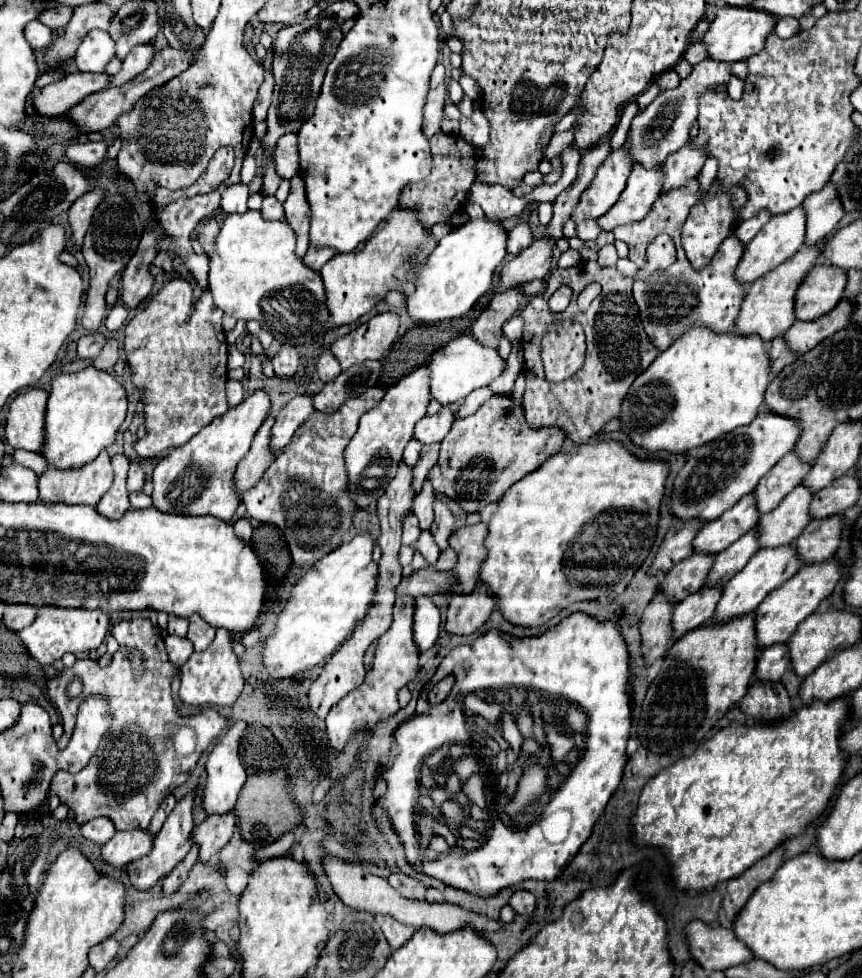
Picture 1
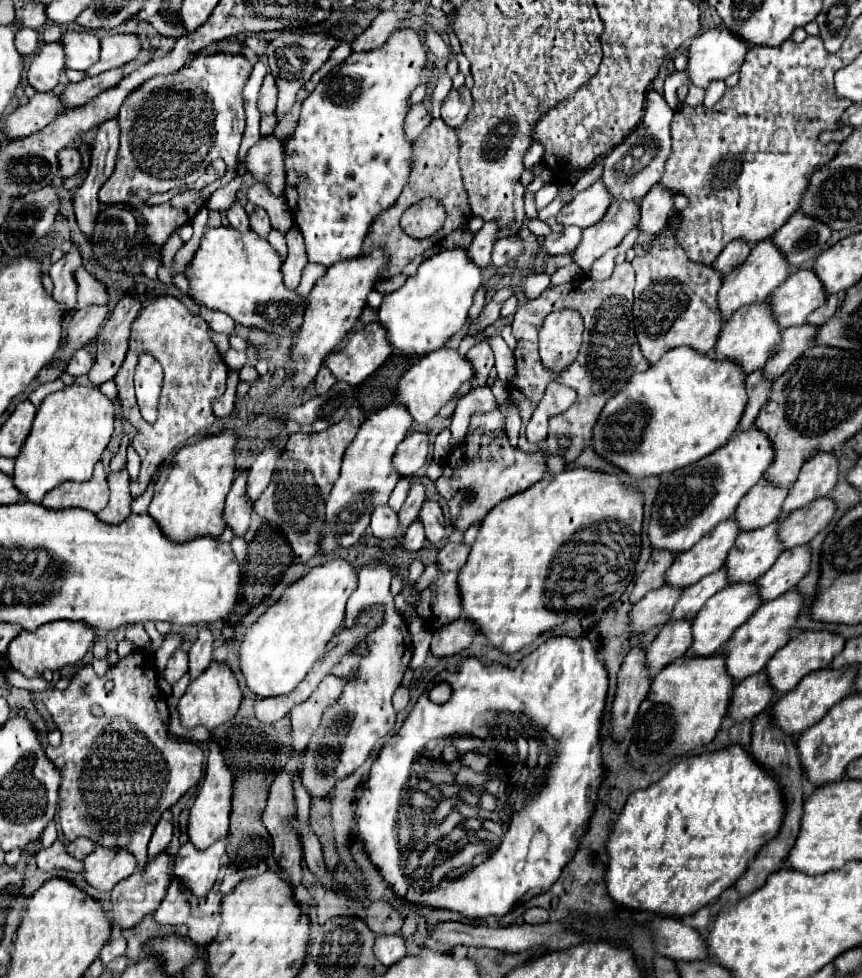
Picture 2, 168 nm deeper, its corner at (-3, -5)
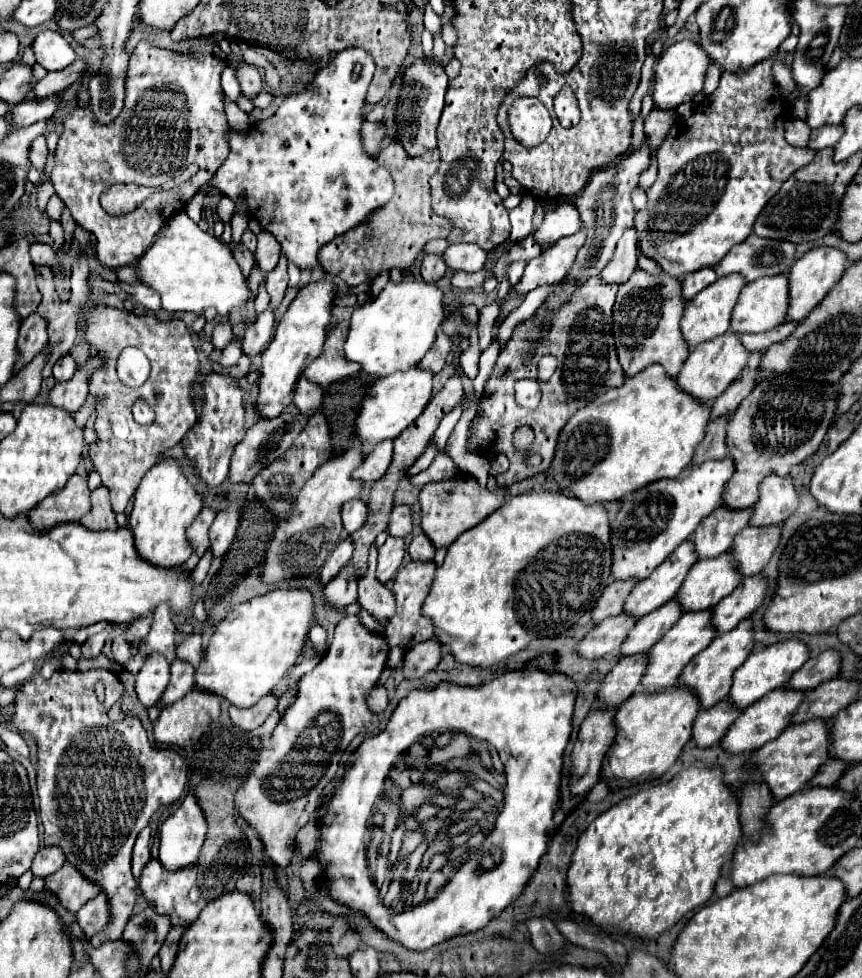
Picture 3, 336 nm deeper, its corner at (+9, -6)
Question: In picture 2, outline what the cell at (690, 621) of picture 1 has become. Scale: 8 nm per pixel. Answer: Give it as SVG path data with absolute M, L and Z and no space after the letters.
M692 620L666 622L646 652L650 676L656 676L666 664L686 654L690 648L692 648Z

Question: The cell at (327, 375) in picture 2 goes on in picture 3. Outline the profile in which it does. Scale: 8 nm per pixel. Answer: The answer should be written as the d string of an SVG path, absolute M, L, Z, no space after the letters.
M304 375L298 379L296 383L296 391L294 391L294 401L296 409L300 413L314 413L320 409L320 403L322 403L322 389L316 385L316 383L310 383Z

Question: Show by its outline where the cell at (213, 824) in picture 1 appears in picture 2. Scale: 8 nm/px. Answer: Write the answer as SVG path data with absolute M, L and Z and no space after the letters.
M186 842L180 846L176 854L176 864L174 864L174 874L180 878L186 888L196 894L204 896L216 882L218 868L220 868L220 858L226 852L226 842L214 842L206 850L196 850L192 842Z

